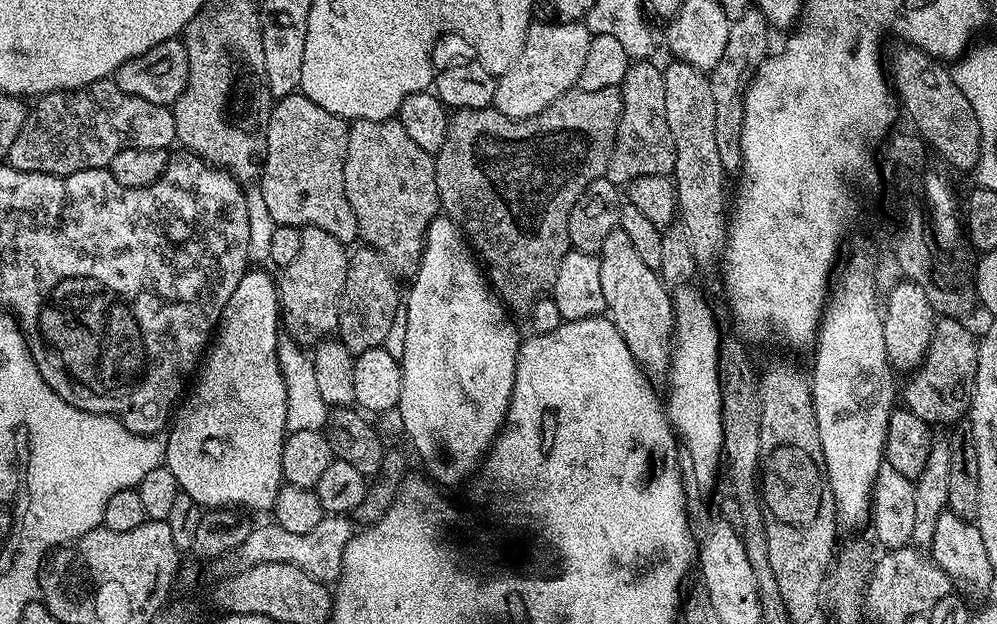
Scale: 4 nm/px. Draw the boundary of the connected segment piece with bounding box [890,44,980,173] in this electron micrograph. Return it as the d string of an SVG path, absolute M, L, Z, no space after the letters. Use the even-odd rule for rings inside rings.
M904 44L892 56L890 64L890 83L899 103L908 111L917 133L933 149L944 155L948 164L953 164L960 172L971 173L980 157L980 127L974 114L974 106L966 99L966 94L958 90L947 63L926 54L913 44Z

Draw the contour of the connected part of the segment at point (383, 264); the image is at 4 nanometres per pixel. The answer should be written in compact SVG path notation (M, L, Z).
M360 246L349 255L346 272L346 283L343 286L342 298L339 300L338 338L344 342L353 357L366 350L383 347L390 334L394 318L400 311L402 296L394 280L391 267L379 252L367 246Z

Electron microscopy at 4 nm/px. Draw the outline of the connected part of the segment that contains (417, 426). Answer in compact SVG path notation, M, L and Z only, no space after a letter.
M437 214L430 222L430 226L424 235L424 253L415 276L411 277L410 284L412 284L412 289L409 290L408 296L406 292L406 350L403 356L399 357L400 369L402 370L402 394L398 407L402 414L402 422L406 422L407 443L409 445L412 443L413 450L424 459L425 470L423 469L423 471L441 489L443 489L442 487L456 488L463 480L468 480L471 476L473 479L474 473L481 467L484 457L488 455L488 449L491 448L496 437L500 434L501 426L504 425L514 390L514 370L516 369L516 359L522 343L522 336L516 333L516 324L512 321L515 319L510 315L508 309L500 303L500 297L496 295L491 283L486 279L485 273L482 271L481 265L478 263L464 233L446 215Z

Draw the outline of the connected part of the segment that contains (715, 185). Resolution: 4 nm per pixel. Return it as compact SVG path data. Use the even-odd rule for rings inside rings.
M677 60L663 69L666 86L666 120L675 144L675 170L677 209L688 244L699 267L710 266L721 259L727 244L728 206L724 204L726 173L718 155L714 139L714 96L711 79L705 74Z

